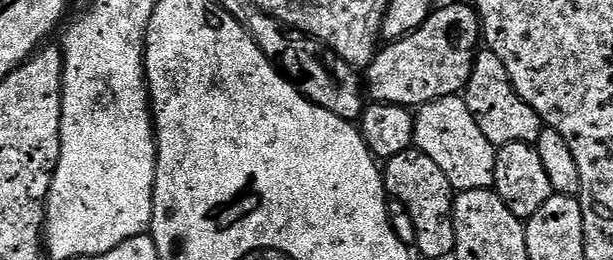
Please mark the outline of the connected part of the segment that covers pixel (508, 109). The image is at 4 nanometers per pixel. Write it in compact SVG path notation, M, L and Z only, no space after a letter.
M483 49L476 54L473 73L465 88L465 98L469 105L469 113L473 113L473 121L477 121L481 133L485 133L489 142L496 145L504 143L538 144L539 134L543 132L545 124L536 111L517 93L497 53Z

